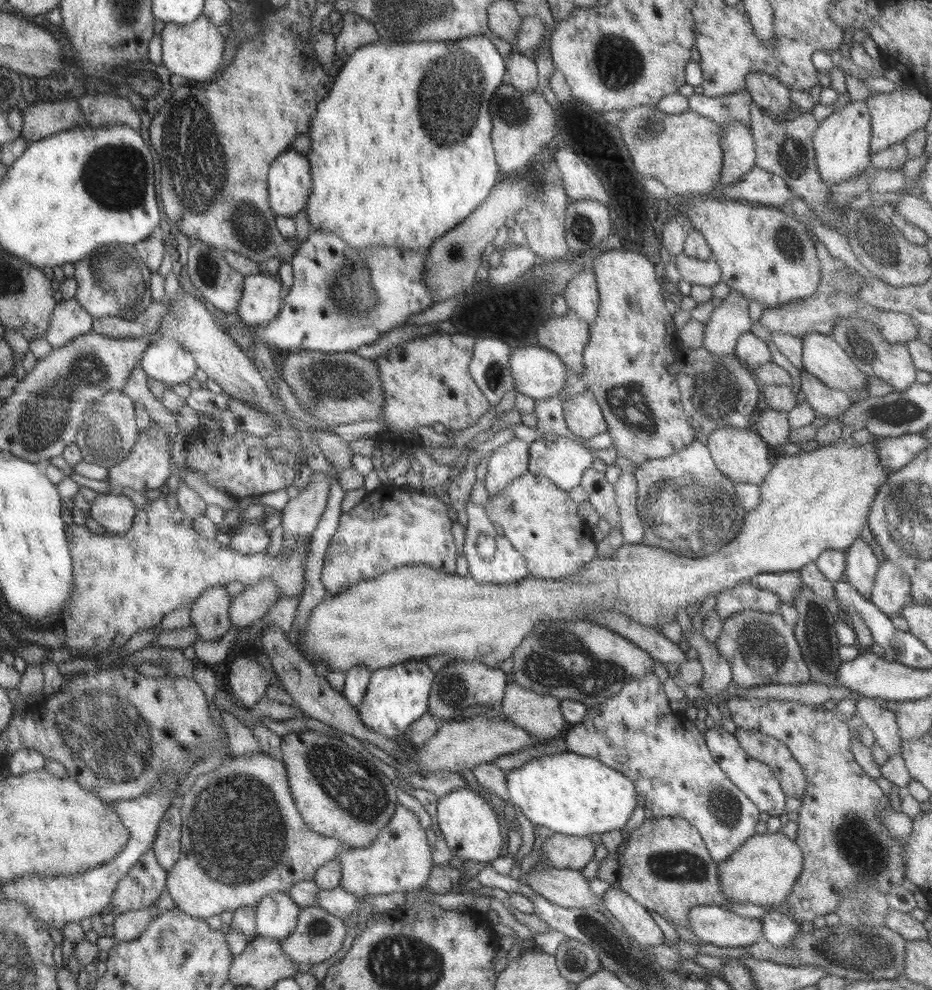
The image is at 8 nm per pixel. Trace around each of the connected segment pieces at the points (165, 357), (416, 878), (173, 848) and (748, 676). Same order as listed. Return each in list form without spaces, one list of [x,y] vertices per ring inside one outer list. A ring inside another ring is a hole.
[[[174,337],[154,339],[143,352],[140,365],[146,376],[169,386],[188,384],[198,368],[192,353]]]
[[[401,804],[396,806],[395,814],[370,846],[347,847],[336,859],[340,859],[343,866],[343,880],[340,886],[359,898],[419,890],[428,880],[434,866],[426,830],[420,826],[418,816]]]
[[[178,802],[168,807],[163,818],[152,850],[160,866],[168,872],[173,869],[182,855],[183,817]]]
[[[741,611],[723,620],[723,633],[716,640],[717,648],[732,666],[732,681],[738,687],[748,688],[758,685],[795,685],[811,680],[808,666],[796,641],[794,627],[787,624],[778,613]]]

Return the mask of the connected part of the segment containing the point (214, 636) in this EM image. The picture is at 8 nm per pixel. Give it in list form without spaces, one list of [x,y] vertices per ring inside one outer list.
[[[226,585],[208,588],[196,600],[191,608],[191,621],[197,631],[197,640],[218,641],[234,628],[231,622],[232,602]]]

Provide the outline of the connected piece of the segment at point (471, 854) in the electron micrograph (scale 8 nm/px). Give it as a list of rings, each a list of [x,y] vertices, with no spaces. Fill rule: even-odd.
[[[468,786],[452,791],[446,796],[439,797],[436,822],[441,830],[441,836],[453,854],[462,860],[476,862],[491,862],[500,856],[502,852],[502,836],[500,836],[500,824],[490,808],[490,803],[484,800],[478,793],[474,793]]]

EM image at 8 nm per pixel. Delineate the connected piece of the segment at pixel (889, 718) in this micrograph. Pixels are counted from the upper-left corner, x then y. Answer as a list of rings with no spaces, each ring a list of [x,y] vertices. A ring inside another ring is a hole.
[[[860,697],[856,703],[857,714],[874,733],[876,742],[886,750],[889,757],[902,754],[896,711],[880,706],[881,699]]]

